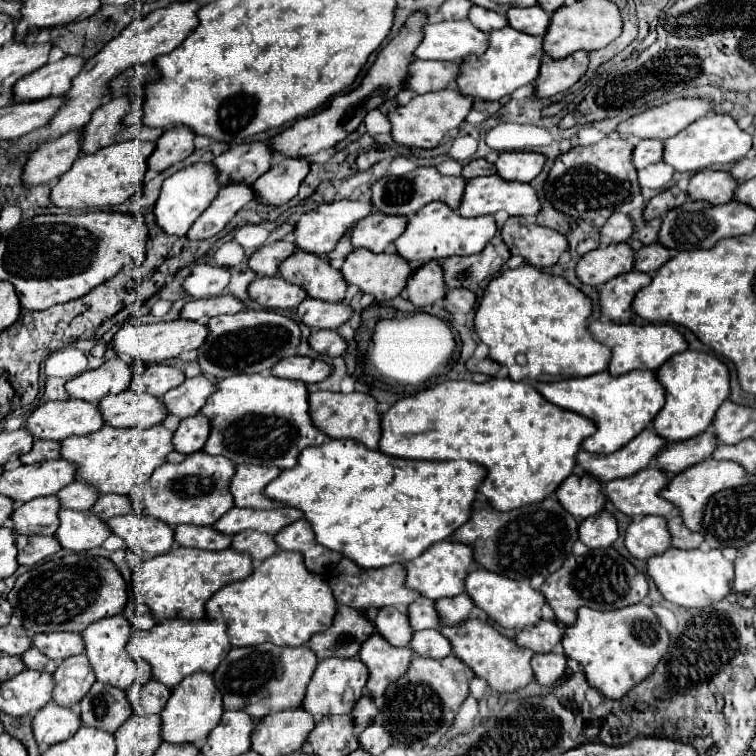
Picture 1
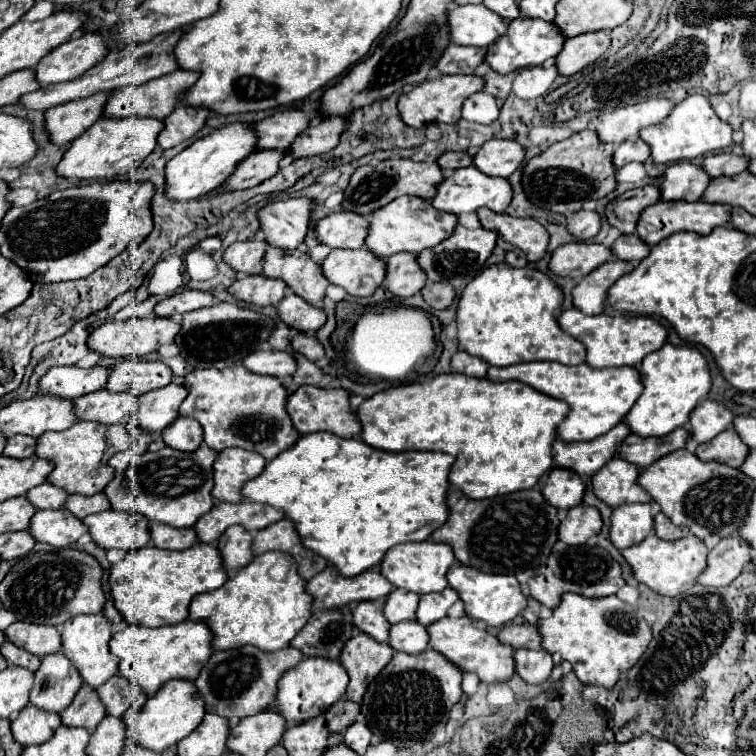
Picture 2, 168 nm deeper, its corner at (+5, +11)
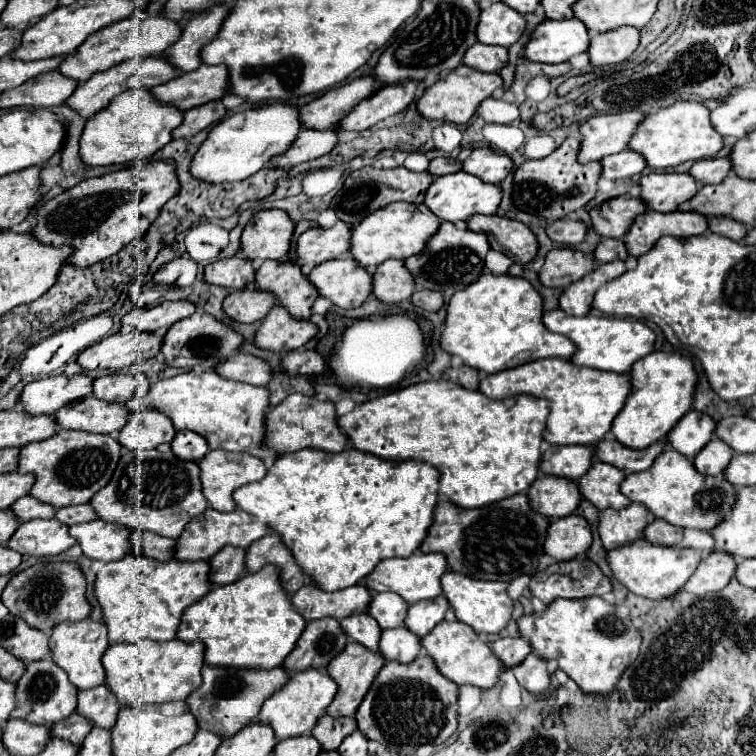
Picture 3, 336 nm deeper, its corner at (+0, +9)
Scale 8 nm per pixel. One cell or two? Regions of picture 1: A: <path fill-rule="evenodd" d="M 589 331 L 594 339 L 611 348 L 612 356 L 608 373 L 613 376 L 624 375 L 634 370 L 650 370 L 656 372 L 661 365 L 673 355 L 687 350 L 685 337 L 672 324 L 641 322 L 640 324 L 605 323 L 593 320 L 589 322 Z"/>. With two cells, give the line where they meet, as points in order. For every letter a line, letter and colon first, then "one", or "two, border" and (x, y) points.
A: one

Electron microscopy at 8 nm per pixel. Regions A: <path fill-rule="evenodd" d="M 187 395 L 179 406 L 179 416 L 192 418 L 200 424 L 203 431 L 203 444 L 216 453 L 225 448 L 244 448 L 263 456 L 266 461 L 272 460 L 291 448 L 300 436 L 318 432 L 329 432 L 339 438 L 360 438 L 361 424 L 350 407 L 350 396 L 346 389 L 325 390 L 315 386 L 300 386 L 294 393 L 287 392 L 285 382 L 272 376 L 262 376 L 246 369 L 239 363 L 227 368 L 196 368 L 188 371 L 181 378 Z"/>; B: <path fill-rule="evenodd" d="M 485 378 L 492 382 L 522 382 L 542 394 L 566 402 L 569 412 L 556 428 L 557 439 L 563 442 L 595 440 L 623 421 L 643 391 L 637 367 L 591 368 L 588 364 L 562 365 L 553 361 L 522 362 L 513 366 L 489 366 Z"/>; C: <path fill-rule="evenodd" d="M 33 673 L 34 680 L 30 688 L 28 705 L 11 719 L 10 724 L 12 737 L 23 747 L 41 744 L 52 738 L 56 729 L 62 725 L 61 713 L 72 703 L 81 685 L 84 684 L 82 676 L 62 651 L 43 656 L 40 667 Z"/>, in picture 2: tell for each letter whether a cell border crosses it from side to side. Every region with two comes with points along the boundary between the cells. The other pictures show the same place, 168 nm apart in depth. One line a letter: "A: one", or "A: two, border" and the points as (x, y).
A: two, border (289, 393), (285, 401), (285, 411), (291, 420), (292, 426), (301, 435)
B: one
C: two, border (27, 706), (34, 705), (45, 711), (60, 714)

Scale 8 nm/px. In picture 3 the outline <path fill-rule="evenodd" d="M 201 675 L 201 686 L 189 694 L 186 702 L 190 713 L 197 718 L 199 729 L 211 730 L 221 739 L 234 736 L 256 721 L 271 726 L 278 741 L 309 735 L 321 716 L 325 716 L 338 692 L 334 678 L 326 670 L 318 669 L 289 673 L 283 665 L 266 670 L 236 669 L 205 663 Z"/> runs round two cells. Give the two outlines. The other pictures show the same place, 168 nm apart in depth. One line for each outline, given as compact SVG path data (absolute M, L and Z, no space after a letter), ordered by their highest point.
M205 663L201 675L201 686L189 694L186 702L190 713L197 718L199 729L211 730L221 739L230 738L248 724L258 721L263 703L291 679L291 673L283 665L266 670L236 669Z
M307 669L291 673L291 679L280 690L263 703L258 715L258 721L273 728L278 741L284 738L302 737L311 734L313 727L321 716L325 716L328 706L333 702L338 692L338 685L326 670Z

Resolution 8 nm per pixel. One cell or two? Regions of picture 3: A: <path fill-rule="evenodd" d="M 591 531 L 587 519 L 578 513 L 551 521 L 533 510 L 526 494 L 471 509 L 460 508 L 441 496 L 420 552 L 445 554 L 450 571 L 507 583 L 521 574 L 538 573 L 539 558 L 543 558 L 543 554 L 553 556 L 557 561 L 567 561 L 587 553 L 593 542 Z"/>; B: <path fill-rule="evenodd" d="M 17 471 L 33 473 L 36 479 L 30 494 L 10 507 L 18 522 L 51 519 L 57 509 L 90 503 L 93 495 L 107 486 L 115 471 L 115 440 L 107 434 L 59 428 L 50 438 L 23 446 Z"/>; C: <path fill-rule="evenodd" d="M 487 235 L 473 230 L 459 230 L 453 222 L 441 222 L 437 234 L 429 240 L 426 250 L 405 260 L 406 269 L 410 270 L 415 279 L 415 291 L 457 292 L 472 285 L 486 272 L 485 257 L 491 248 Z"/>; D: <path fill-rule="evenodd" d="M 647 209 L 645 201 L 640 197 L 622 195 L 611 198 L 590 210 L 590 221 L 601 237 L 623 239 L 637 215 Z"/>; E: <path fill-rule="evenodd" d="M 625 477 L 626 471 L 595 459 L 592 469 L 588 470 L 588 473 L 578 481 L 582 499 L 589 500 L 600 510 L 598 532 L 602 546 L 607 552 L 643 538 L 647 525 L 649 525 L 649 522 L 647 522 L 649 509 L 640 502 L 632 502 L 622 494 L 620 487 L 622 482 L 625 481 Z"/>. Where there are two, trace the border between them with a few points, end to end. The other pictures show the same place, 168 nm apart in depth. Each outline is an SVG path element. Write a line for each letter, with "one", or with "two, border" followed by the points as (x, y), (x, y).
A: two, border (551, 521), (548, 525), (543, 544), (545, 553)
B: two, border (30, 494), (40, 501), (47, 501), (56, 509)
C: one
D: one
E: two, border (632, 503), (621, 508), (609, 507), (600, 511)

